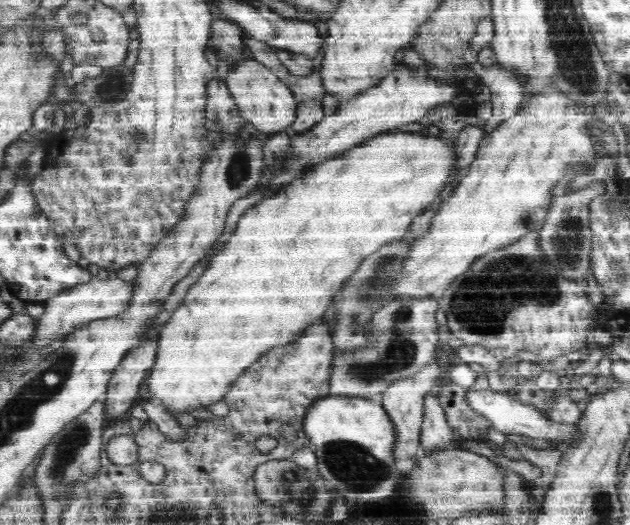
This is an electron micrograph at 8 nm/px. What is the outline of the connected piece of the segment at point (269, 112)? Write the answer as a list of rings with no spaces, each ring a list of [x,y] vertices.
[[[250,56],[233,68],[226,77],[226,86],[235,100],[239,114],[251,130],[266,134],[288,132],[297,119],[299,101],[288,85],[266,65],[252,60]]]

